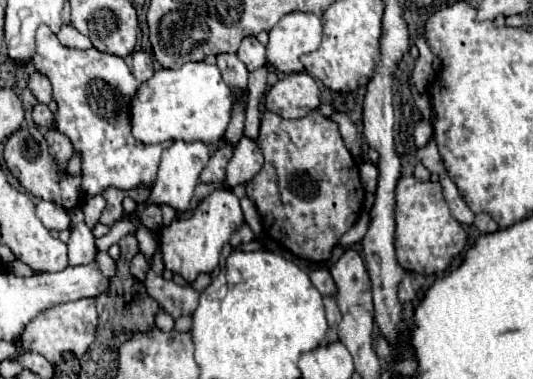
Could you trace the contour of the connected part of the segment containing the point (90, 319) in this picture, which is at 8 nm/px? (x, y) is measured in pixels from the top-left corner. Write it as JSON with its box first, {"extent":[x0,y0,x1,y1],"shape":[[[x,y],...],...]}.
{"extent":[20,299,98,363],"shape":[[[78,299],[74,303],[62,303],[52,309],[42,311],[24,331],[20,345],[24,349],[36,351],[46,357],[50,363],[56,363],[64,351],[72,351],[76,357],[82,357],[90,343],[94,341],[94,331],[98,325],[98,313],[94,299]]]}

